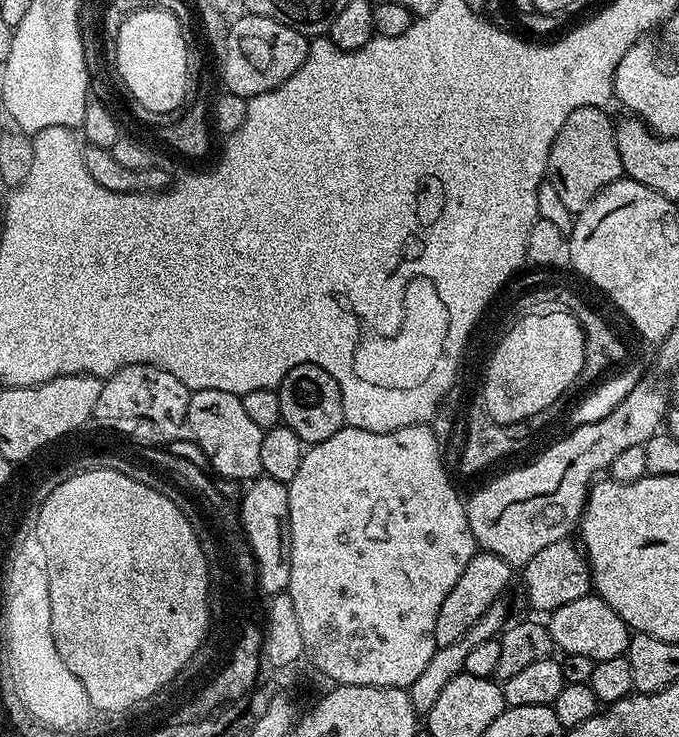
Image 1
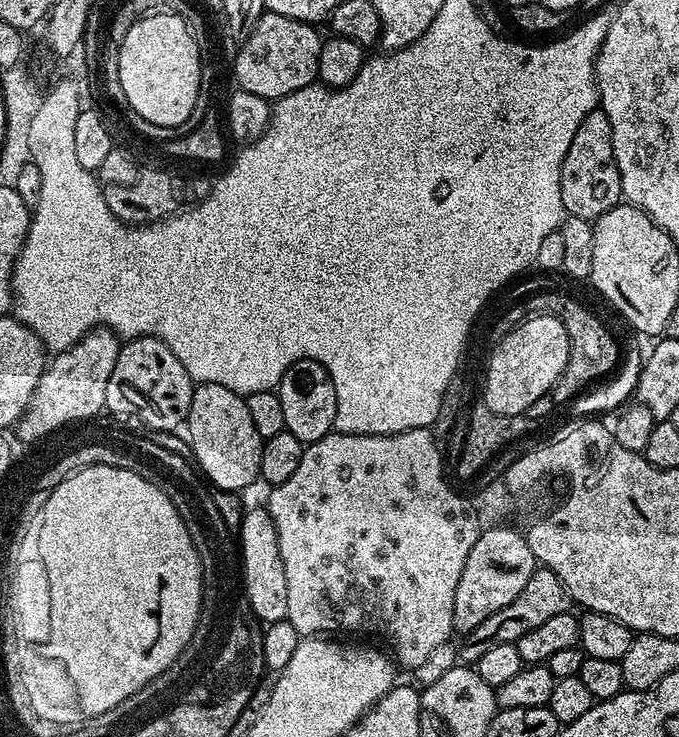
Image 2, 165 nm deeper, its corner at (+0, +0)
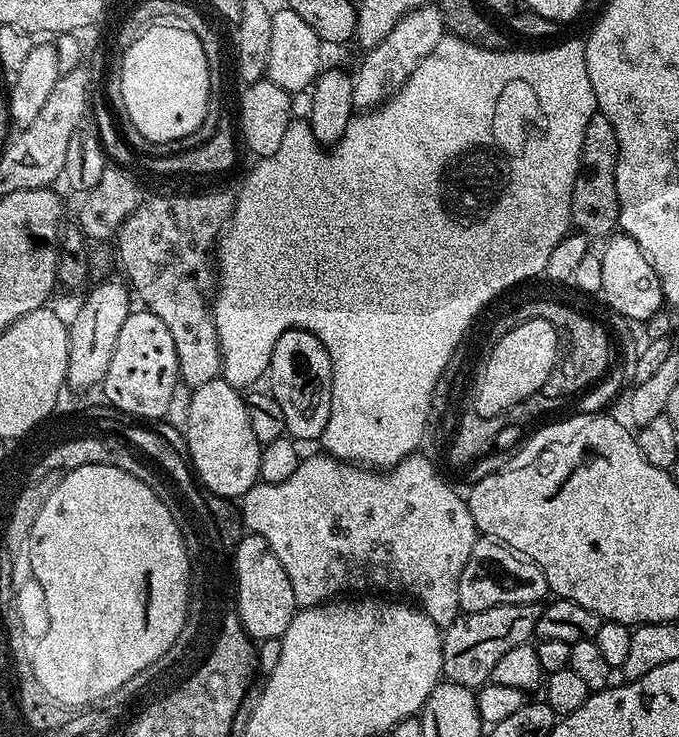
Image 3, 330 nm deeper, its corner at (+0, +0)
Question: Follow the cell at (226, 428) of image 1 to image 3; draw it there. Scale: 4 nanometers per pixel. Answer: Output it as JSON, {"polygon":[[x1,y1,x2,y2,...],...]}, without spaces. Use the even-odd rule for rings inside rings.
{"polygon":[[217,378,191,389,190,395,188,417,182,423,182,433,188,444,187,459,199,483,216,496,244,496,246,490,260,480,262,445,258,438,254,438,241,389,230,386,223,378]]}

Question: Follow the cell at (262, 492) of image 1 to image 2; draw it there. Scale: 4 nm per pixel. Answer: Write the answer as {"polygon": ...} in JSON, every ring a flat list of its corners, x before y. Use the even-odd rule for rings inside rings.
{"polygon":[[267,507,252,508,240,520,240,534,238,532,238,549,240,567,242,569,243,594,249,600,250,610,256,619,265,625,279,620,288,619,286,606,286,566,282,566,282,550,278,546,278,530,274,518,269,514]]}

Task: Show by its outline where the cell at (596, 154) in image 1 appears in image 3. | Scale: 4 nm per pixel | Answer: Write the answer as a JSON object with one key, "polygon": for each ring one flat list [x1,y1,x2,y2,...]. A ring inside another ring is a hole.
{"polygon":[[599,110,586,122,586,134,582,134,582,154,580,155,580,172,574,182,572,195,571,227,577,233,589,238,607,238,617,231,620,222,618,206,618,186,616,185,616,167,618,166,618,134,614,134,614,126,610,126,610,118,603,116]]}

